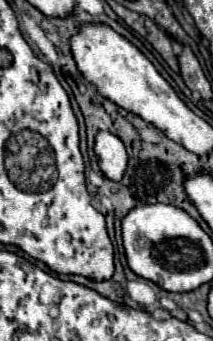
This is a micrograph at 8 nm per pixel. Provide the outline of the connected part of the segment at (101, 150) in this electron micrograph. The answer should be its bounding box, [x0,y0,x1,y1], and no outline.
[94,132,128,182]

